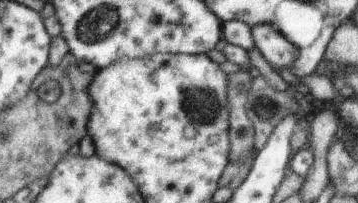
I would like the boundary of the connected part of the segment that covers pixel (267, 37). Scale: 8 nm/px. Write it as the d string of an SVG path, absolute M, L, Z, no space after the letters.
M261 24L250 28L253 46L258 49L266 63L278 72L279 69L290 69L298 57L298 50L276 28L270 24Z

